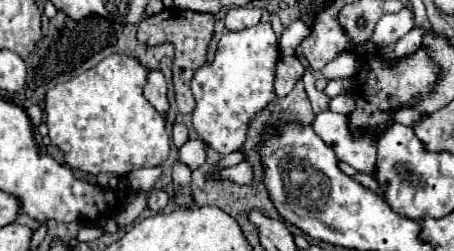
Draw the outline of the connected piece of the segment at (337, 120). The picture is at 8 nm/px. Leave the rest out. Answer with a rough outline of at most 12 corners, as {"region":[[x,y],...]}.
{"region":[[323,111],[315,133],[337,159],[361,173],[375,169],[375,137],[353,137],[349,117]]}

